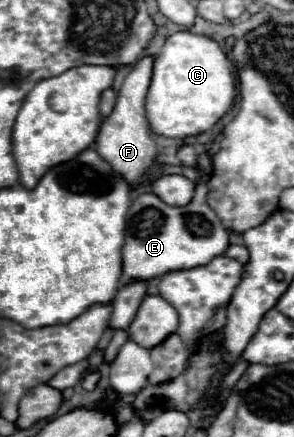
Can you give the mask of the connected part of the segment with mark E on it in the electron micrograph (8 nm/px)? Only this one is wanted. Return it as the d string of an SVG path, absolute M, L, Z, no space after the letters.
M201 177L197 181L195 197L185 207L171 207L153 193L143 193L131 203L127 213L125 245L121 251L123 255L121 285L127 285L127 281L149 281L169 271L205 265L227 249L229 235L205 201L207 199L205 183L207 177Z

